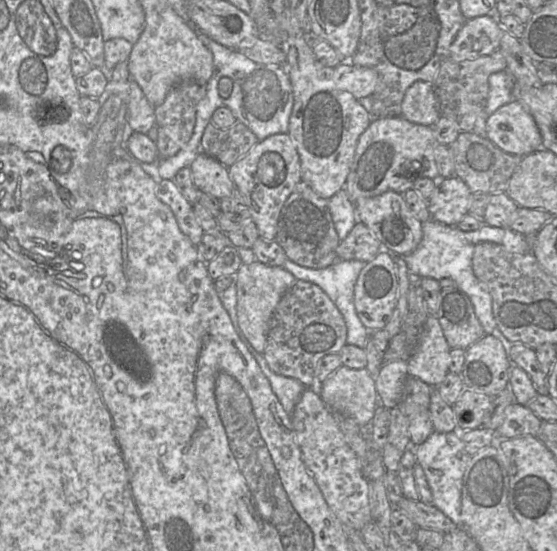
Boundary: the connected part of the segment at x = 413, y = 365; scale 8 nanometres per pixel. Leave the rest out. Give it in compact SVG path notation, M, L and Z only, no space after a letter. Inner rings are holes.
M428 317L417 347L406 362L408 376L436 387L450 372L450 350L438 319Z

